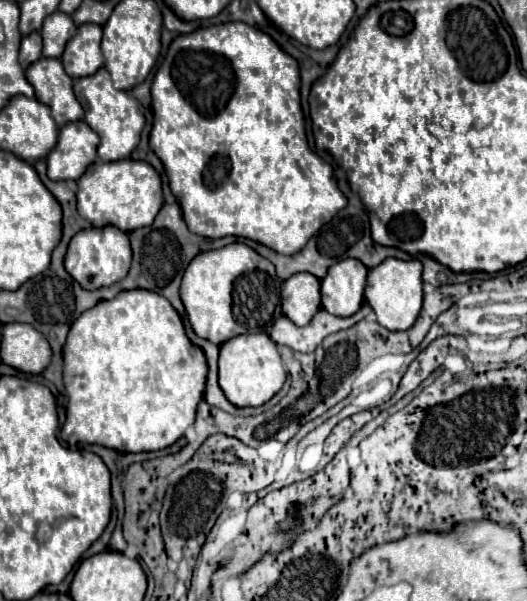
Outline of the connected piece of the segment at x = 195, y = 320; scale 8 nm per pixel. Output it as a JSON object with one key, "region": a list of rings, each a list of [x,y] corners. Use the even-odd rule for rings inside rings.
{"region":[[[232,243],[222,249],[204,251],[196,255],[196,259],[192,259],[192,263],[186,267],[184,277],[182,277],[180,297],[186,307],[186,315],[194,333],[202,339],[208,339],[214,345],[222,345],[228,339],[242,333],[268,333],[276,317],[282,315],[280,287],[282,287],[282,281],[276,277],[270,261],[260,257],[254,249],[250,249],[244,243]]]}

